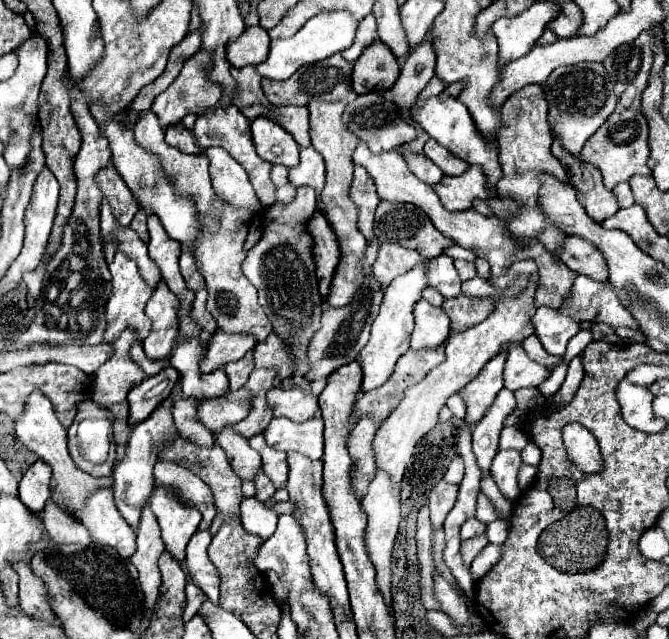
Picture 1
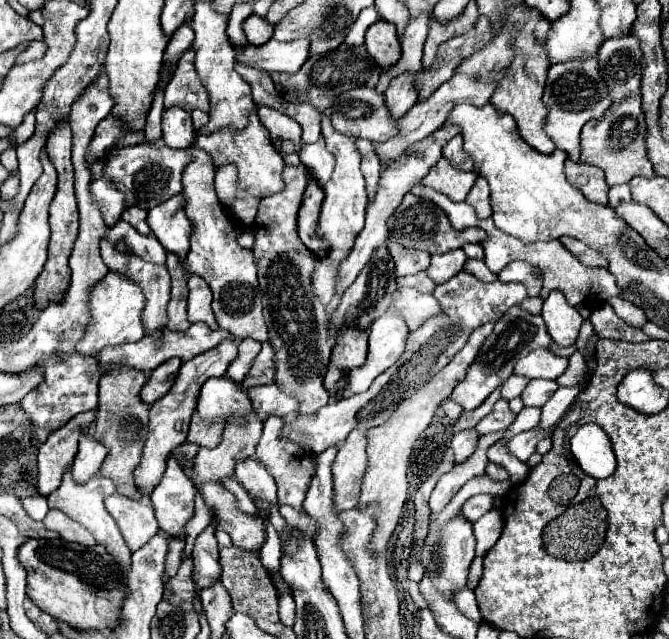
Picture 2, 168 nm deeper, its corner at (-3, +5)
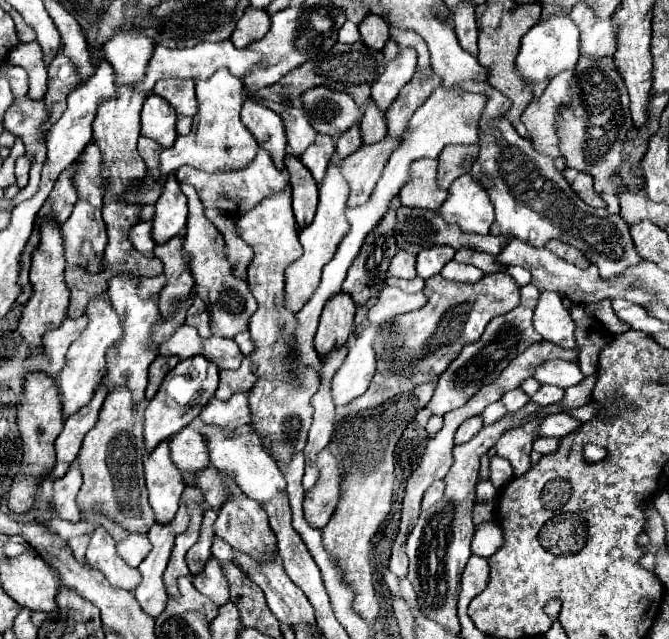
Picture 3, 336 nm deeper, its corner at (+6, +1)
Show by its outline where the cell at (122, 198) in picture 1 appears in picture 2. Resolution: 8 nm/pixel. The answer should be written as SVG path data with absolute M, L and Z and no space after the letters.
M100 177L98 181L94 181L90 185L90 193L92 193L92 199L98 201L98 207L102 211L104 223L108 227L114 227L116 221L120 219L122 211L126 209L126 205L124 205L124 193L114 189L114 185L106 177Z

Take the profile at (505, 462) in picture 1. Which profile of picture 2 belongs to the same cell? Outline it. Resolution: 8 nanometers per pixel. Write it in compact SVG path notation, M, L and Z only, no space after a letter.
M534 427L530 431L522 431L510 439L510 453L516 455L520 461L528 461L528 457L536 451L538 441L546 437L552 437L552 429L544 431L540 427Z

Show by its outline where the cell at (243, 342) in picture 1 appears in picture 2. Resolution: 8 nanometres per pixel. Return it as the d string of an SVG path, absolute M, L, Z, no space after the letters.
M224 341L222 345L182 363L178 377L172 385L172 389L158 399L152 407L150 407L150 425L148 425L148 439L144 445L144 455L142 455L142 463L136 469L136 483L138 487L144 491L144 495L150 495L154 485L158 485L158 481L164 475L166 469L166 459L168 455L186 441L188 435L188 425L190 425L190 417L196 411L196 403L198 403L198 389L210 379L210 377L222 377L228 369L228 365L236 359L238 355L238 345L236 341Z

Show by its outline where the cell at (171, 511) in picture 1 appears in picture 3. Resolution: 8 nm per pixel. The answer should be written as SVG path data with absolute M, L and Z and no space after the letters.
M167 441L157 445L153 453L145 455L143 465L145 465L145 481L149 491L149 505L155 511L155 521L165 525L175 517L179 509L181 493L185 489L181 481L181 471L173 465L169 457Z

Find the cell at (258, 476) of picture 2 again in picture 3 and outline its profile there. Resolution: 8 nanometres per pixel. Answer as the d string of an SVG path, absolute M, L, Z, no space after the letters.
M239 493L233 495L219 511L219 517L215 521L215 535L225 539L229 545L237 547L239 551L251 555L251 557L259 557L259 561L265 561L269 557L269 551L273 551L275 545L275 537L273 531L269 529L269 517L265 513L265 509L261 507L261 503L249 499L247 495Z

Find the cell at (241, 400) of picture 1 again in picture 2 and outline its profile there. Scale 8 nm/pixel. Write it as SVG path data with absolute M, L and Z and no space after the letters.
M196 413L192 417L190 423L190 431L188 431L188 443L196 443L198 447L208 447L214 449L220 441L220 433L222 433L224 425L222 423L214 423L214 425L206 425Z

